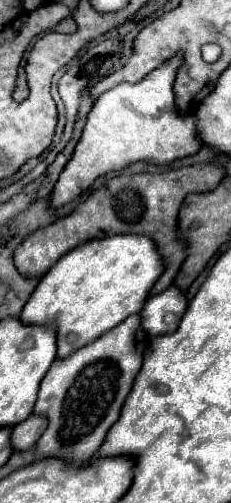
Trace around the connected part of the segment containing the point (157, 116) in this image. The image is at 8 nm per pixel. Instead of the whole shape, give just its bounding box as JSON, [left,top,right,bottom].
[51,55,201,209]

